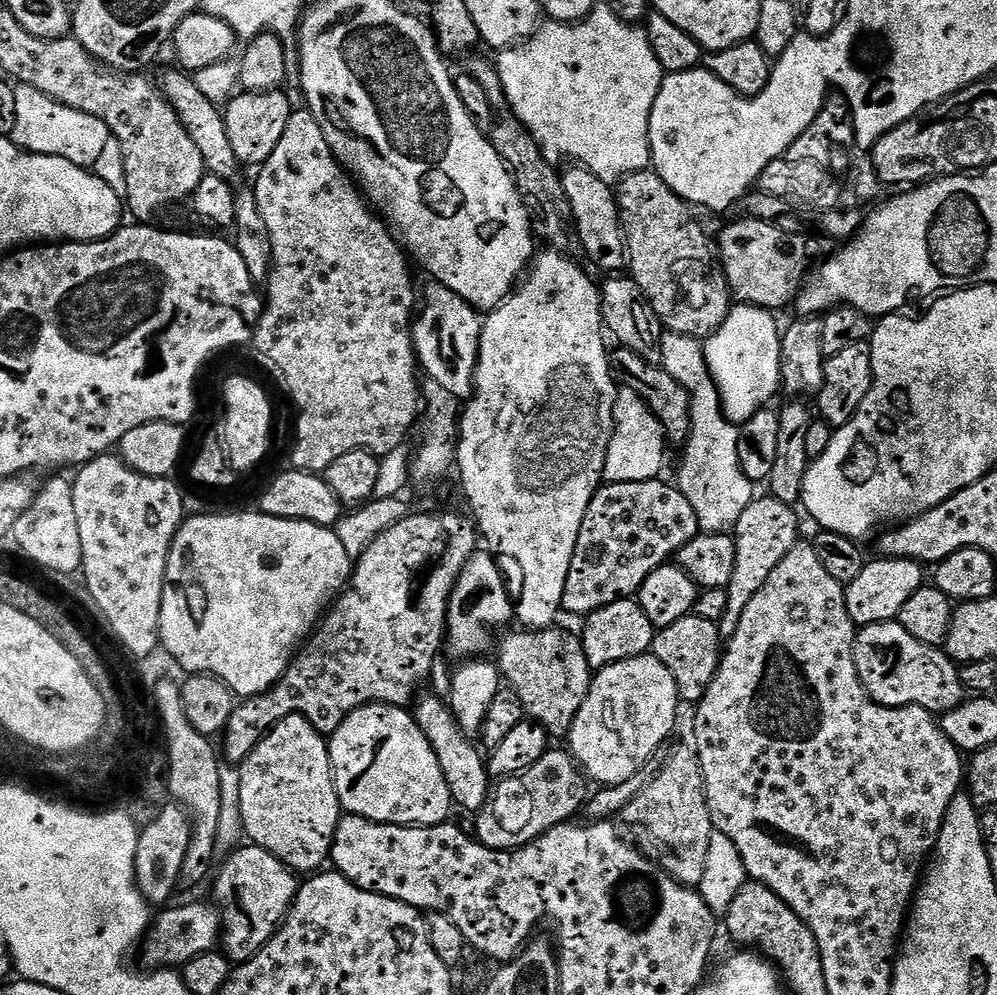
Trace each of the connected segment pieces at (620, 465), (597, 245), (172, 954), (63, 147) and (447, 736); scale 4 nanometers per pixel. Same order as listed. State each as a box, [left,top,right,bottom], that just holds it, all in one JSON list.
[[603,390,664,484],[563,166,626,274],[139,903,220,970],[10,84,110,169],[412,696,490,814]]

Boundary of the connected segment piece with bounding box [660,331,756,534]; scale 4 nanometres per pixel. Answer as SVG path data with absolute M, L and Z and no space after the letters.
M665 331L660 337L660 364L688 395L688 442L678 470L677 488L694 507L701 531L720 534L735 527L742 511L755 499L753 481L741 473L737 442L739 427L724 419L720 392L704 357L704 345L695 336Z

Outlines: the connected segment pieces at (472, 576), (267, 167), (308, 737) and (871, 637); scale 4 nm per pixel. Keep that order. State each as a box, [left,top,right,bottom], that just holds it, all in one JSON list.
[[446,550,514,658],[254,111,422,474],[238,716,342,874],[853,621,966,716]]

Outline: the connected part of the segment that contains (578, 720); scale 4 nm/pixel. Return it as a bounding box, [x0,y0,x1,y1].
[566,654,681,786]

